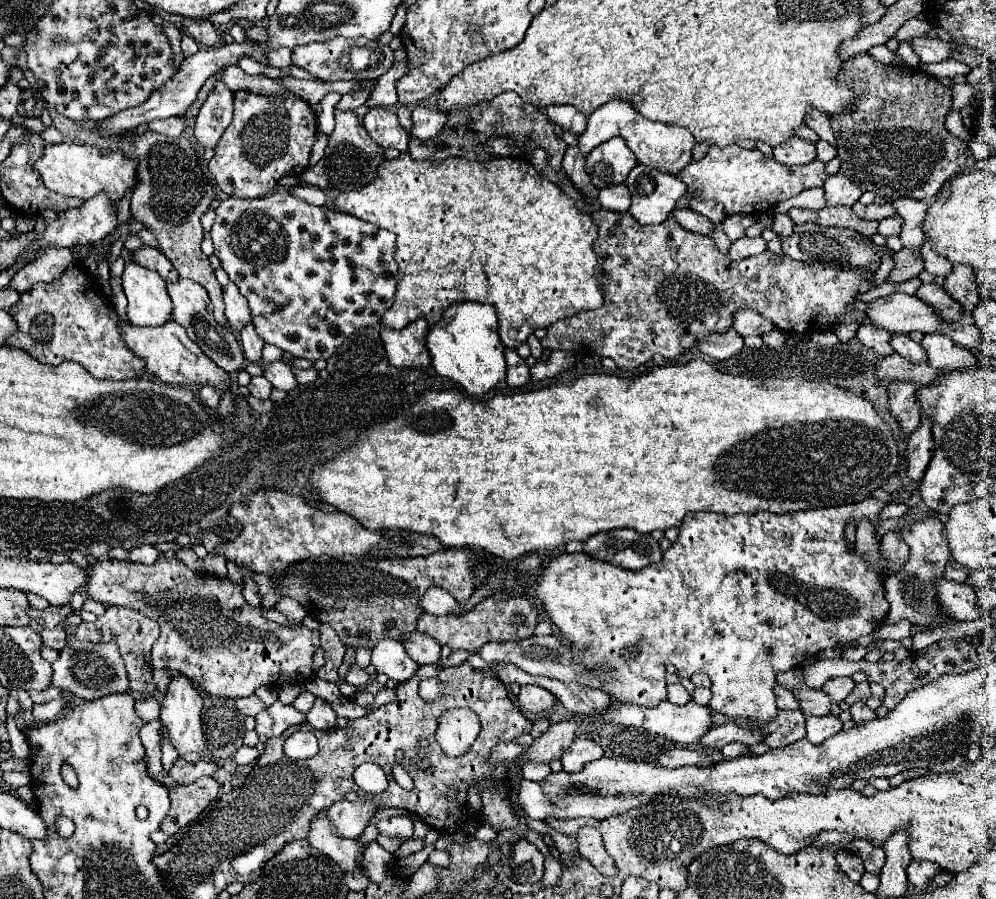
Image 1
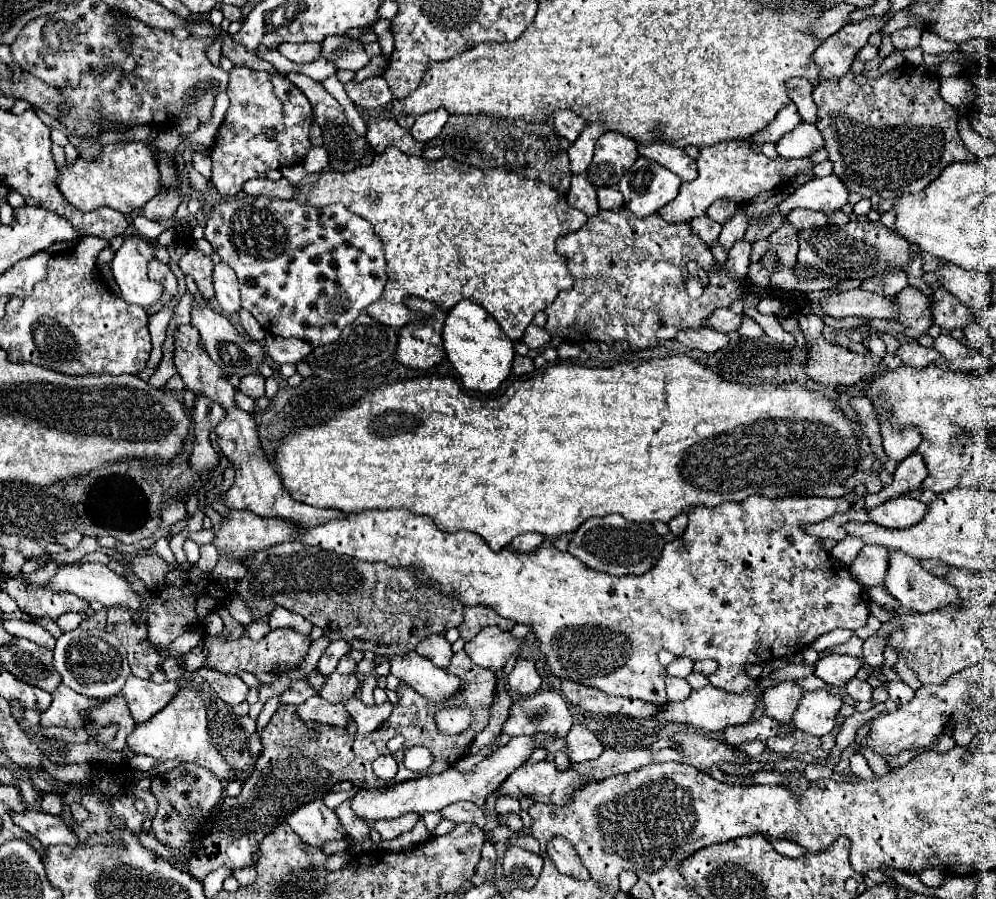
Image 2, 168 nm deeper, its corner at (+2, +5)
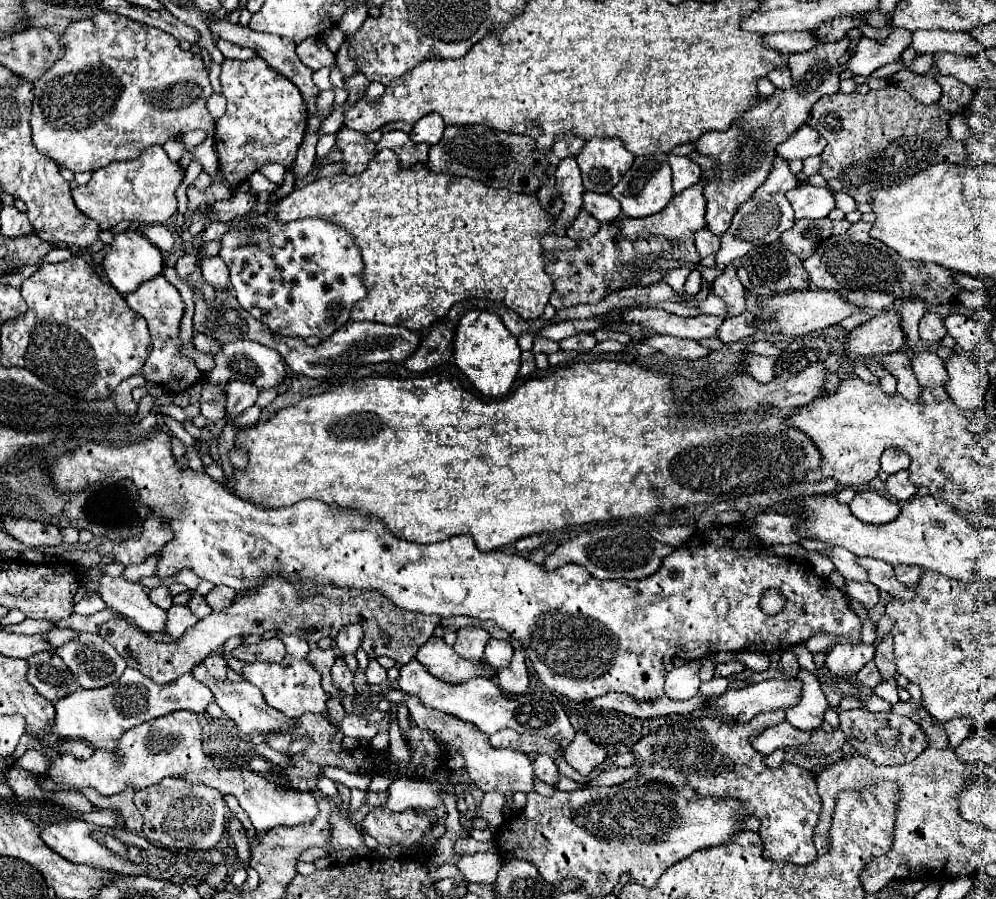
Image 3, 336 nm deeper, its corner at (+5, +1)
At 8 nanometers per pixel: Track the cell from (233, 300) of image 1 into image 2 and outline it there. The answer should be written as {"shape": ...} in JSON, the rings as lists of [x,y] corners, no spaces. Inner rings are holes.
{"shape":[[[217,263],[213,267],[213,285],[215,285],[215,299],[219,301],[223,313],[233,315],[241,309],[241,293],[237,275],[225,263]]]}

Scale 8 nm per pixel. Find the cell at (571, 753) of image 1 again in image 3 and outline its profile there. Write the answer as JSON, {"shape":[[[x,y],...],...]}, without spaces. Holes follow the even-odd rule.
{"shape":[[[576,733],[574,741],[564,751],[566,763],[584,777],[588,777],[604,761],[604,757],[608,757],[604,747],[592,743],[584,733]]]}

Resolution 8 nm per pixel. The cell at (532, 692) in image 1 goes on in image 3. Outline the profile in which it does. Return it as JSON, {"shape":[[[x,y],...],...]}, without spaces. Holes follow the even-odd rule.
{"shape":[[[516,649],[510,665],[498,671],[498,683],[510,695],[520,695],[528,691],[528,671],[526,671],[522,649]]]}

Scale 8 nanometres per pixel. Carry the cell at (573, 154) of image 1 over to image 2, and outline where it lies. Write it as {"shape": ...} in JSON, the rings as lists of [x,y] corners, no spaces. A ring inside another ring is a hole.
{"shape":[[[573,175],[573,179],[571,179],[571,189],[569,189],[569,193],[567,193],[567,201],[571,201],[573,207],[583,209],[583,213],[589,215],[589,217],[599,211],[595,187],[587,181],[585,175]]]}

